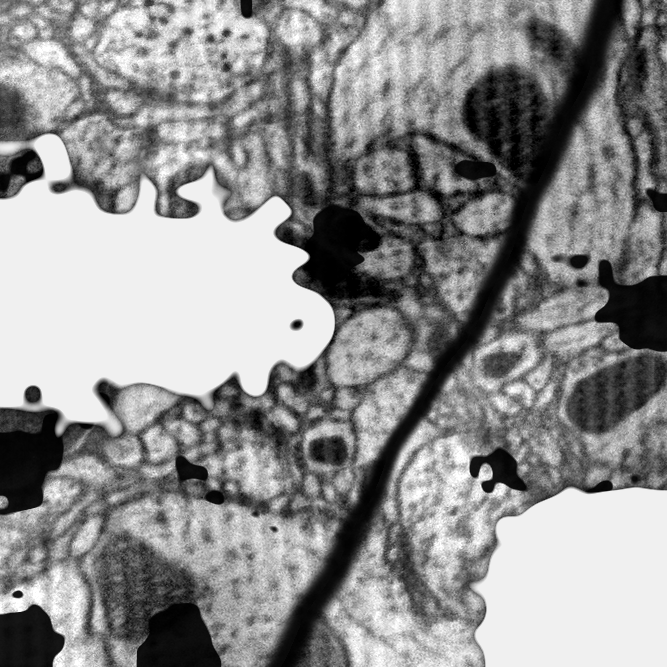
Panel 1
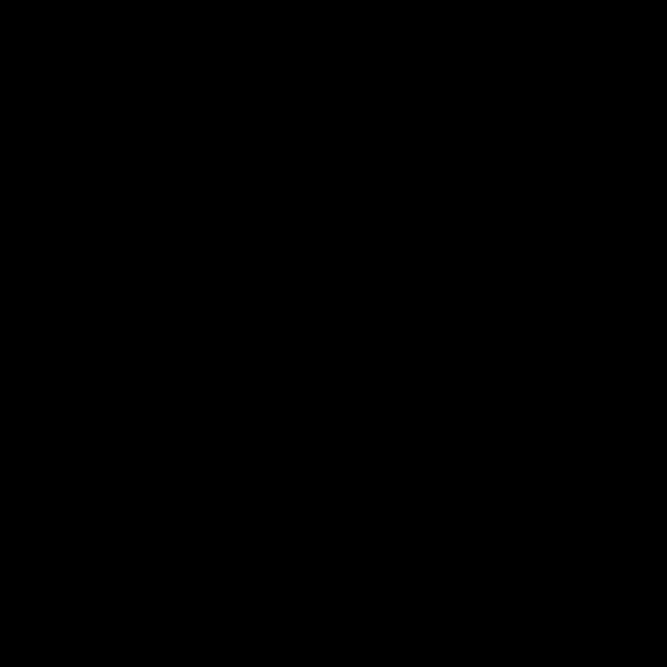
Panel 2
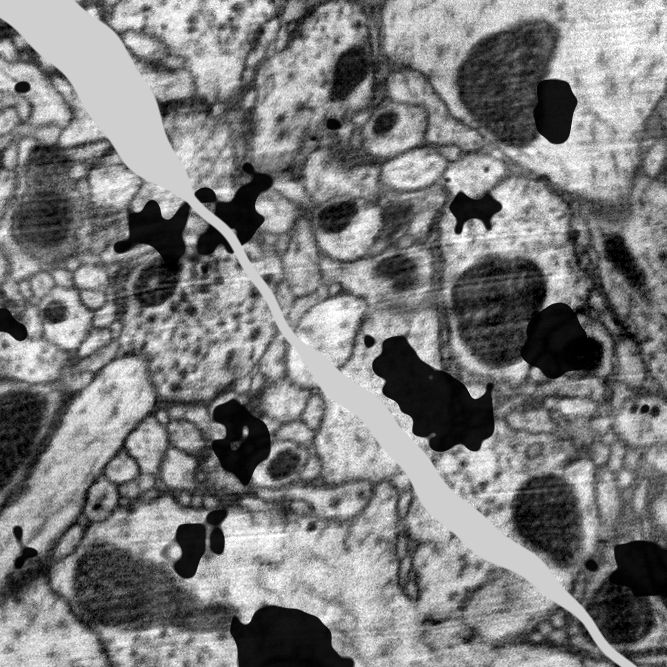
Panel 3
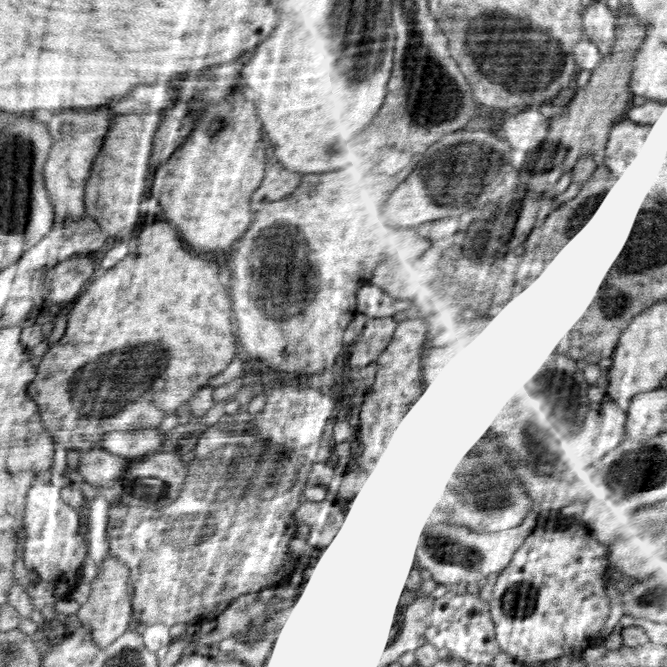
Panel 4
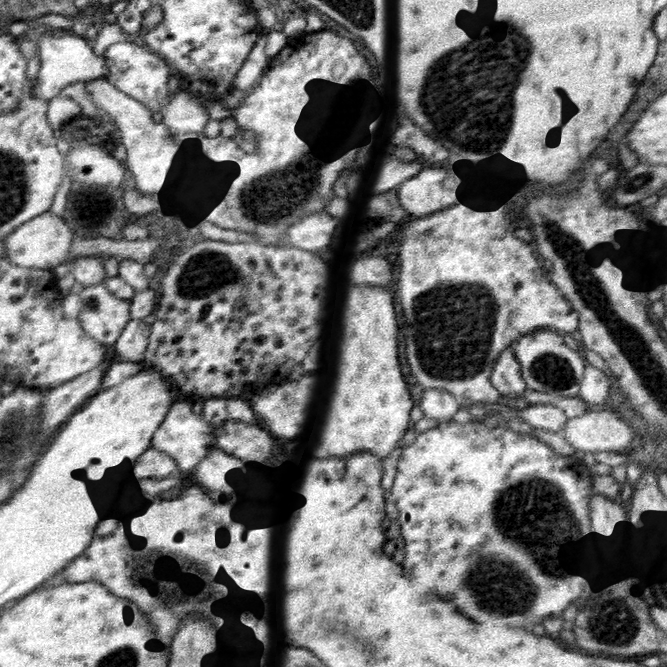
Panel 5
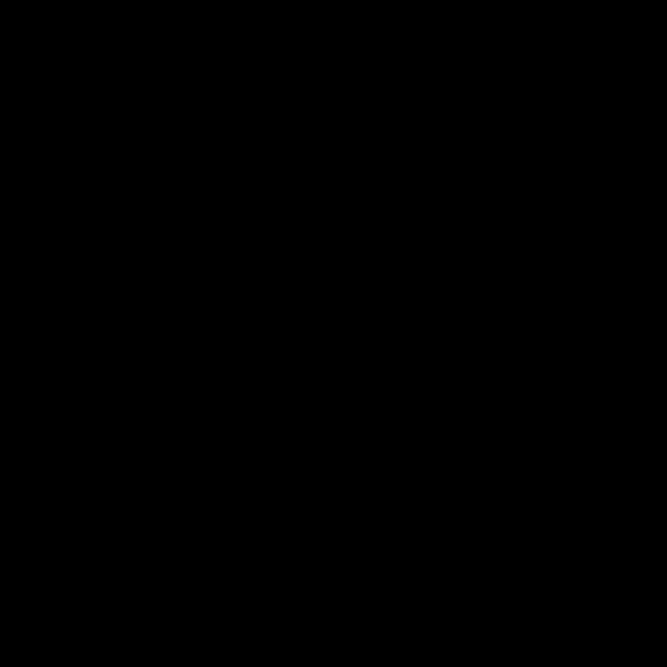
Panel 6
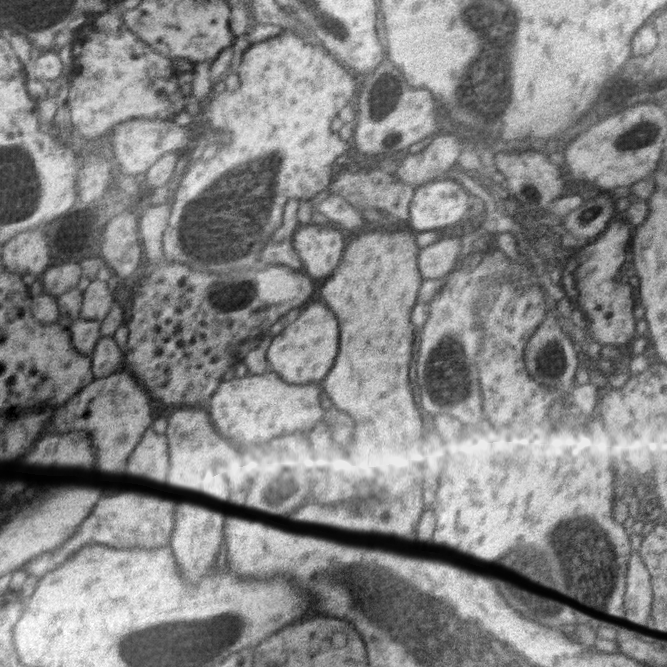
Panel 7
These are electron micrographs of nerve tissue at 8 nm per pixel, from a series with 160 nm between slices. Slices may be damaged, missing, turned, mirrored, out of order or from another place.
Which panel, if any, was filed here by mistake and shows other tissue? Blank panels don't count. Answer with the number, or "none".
4

